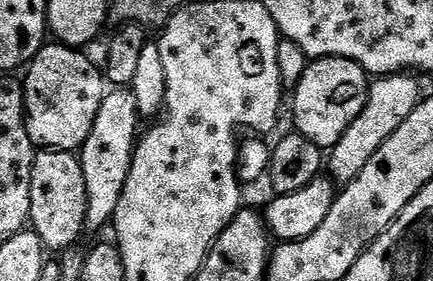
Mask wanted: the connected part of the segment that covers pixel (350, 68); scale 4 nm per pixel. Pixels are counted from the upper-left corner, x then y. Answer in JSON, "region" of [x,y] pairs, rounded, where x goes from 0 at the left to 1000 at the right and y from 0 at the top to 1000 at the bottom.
{"region":[[[732,206],[714,217],[707,256],[697,285],[679,313],[684,335],[674,349],[674,420],[684,431],[681,459],[700,491],[714,491],[727,520],[741,527],[764,527],[790,498],[799,456],[818,441],[818,427],[836,399],[836,384],[850,352],[850,313],[855,302],[855,267],[818,214],[797,206]]]}

